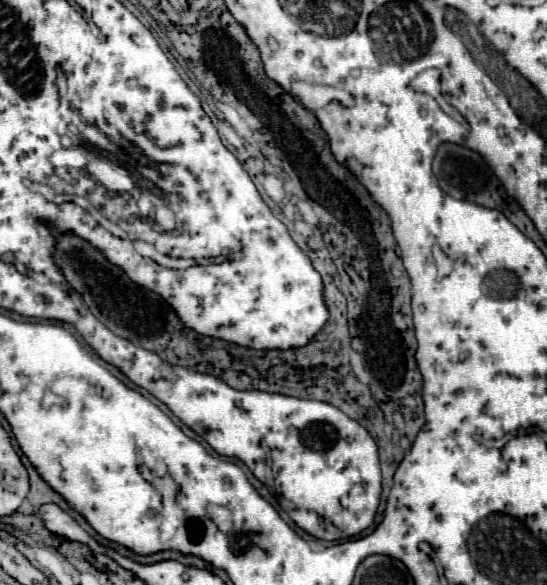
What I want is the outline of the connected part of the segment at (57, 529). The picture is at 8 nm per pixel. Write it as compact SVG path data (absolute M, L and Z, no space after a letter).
M42 505L40 517L44 519L44 525L50 533L64 537L66 541L76 541L88 545L94 553L108 553L102 545L98 545L66 511L62 511L58 505Z

